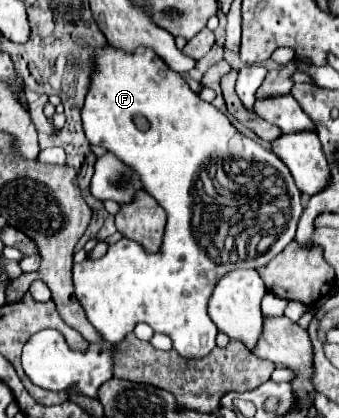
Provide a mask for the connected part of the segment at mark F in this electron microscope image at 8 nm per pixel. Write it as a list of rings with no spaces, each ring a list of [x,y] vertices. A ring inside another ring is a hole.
[[[113,47],[99,49],[95,57],[95,75],[91,75],[91,89],[81,119],[89,143],[105,147],[119,161],[131,167],[131,171],[139,175],[145,193],[167,211],[167,227],[157,253],[149,253],[143,245],[123,237],[109,245],[109,251],[101,259],[85,259],[71,269],[75,295],[85,309],[87,319],[99,333],[103,333],[107,345],[89,345],[85,353],[73,351],[67,347],[59,331],[45,329],[35,333],[23,347],[23,369],[35,385],[49,391],[65,391],[75,385],[73,393],[97,397],[97,389],[113,377],[109,353],[111,343],[121,341],[121,337],[131,333],[141,321],[151,325],[155,331],[169,335],[173,349],[179,355],[197,359],[205,357],[215,347],[217,337],[217,327],[207,315],[207,303],[215,283],[227,271],[259,269],[279,255],[295,237],[303,205],[301,191],[293,183],[287,165],[279,161],[273,151],[267,151],[257,141],[239,133],[217,107],[201,101],[199,95],[189,89],[185,79],[171,71],[151,49],[139,47],[133,53],[115,51]],[[137,117],[145,119],[145,129],[137,125]],[[201,173],[207,173],[207,177],[203,177],[205,181],[201,181]]]

